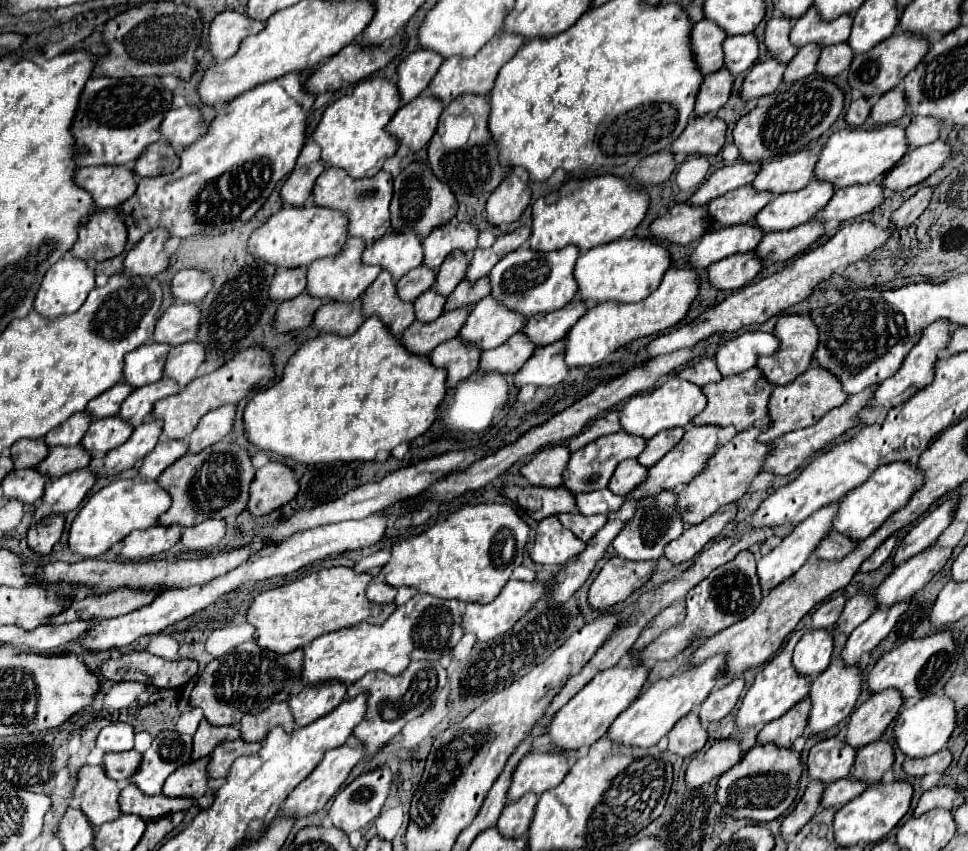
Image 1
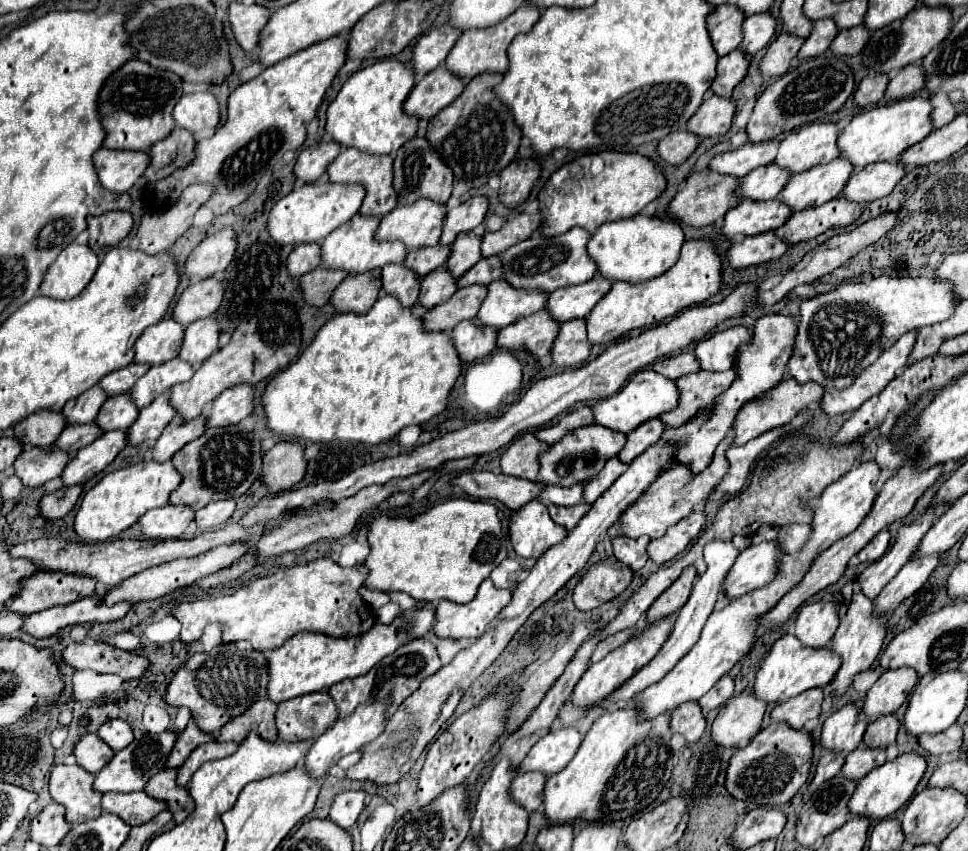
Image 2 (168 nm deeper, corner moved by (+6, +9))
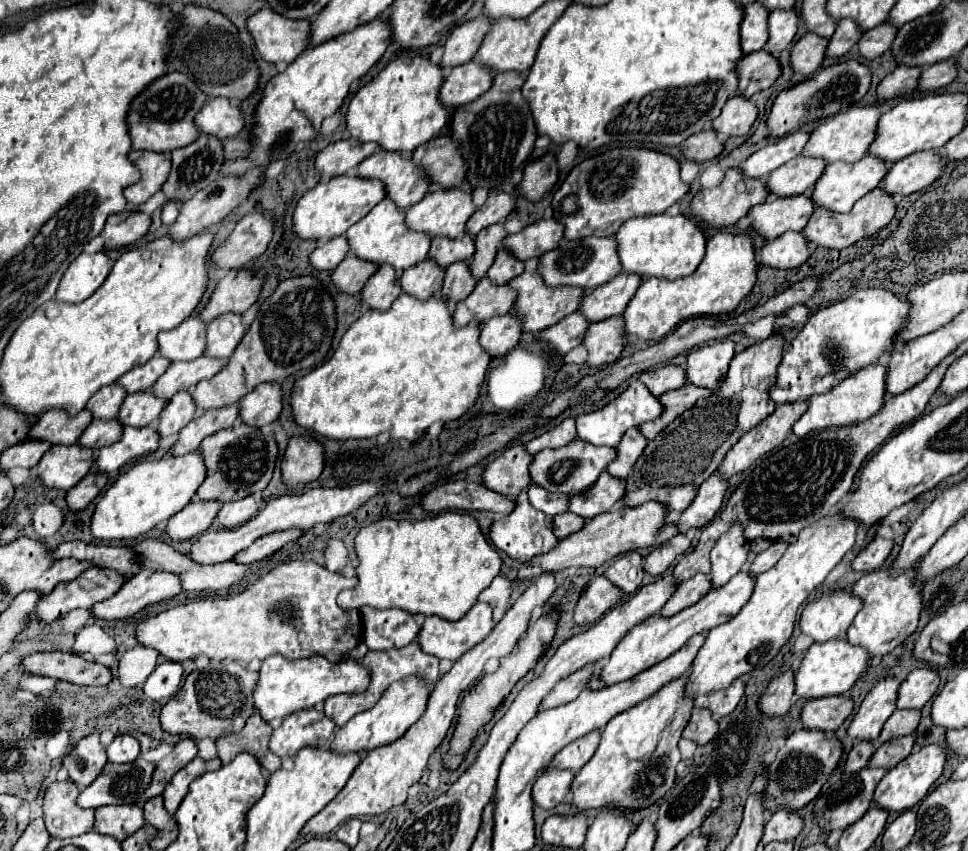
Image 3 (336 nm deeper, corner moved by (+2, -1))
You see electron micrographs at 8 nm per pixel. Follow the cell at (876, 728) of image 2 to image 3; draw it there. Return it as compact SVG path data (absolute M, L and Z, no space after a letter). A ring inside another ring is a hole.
M896 709L888 721L882 727L882 733L878 737L878 743L896 739L896 737L904 737L916 731L920 723L920 711L918 709Z

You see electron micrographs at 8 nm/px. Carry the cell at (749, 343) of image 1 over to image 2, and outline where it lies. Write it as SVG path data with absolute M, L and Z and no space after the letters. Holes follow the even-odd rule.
M730 327L698 341L696 357L706 371L726 371L736 363L738 347L752 341L752 333L746 327Z

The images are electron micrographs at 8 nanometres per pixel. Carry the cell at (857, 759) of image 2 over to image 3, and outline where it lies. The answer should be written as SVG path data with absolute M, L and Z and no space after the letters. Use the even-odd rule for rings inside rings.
M908 735L908 737L898 737L892 741L882 743L876 753L872 755L868 767L896 767L902 759L906 759L912 751L912 747L916 745L916 735Z

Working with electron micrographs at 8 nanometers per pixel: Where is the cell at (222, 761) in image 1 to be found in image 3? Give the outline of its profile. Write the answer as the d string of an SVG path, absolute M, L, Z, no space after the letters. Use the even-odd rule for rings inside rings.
M200 757L192 759L186 767L182 767L174 777L172 781L166 785L166 791L162 793L162 799L164 799L164 807L170 815L176 813L176 809L180 807L184 795L188 793L188 785L190 781L194 781L198 775L206 773L206 771L216 771L220 769L220 759L212 759L212 761L202 761Z

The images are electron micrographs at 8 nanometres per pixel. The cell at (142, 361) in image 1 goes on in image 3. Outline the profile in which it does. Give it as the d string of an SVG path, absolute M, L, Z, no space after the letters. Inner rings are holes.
M192 315L178 327L162 331L158 335L158 355L170 361L192 361L200 357L206 347L206 329L208 325L198 315Z

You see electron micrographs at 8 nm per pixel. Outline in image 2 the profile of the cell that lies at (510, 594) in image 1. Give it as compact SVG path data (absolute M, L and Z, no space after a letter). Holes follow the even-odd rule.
M486 579L480 589L478 595L470 601L470 603L452 603L452 601L440 601L436 607L436 625L434 625L434 633L438 637L452 637L452 639L474 639L480 637L488 625L492 623L492 619L508 605L508 601L512 599L512 591L508 589L500 589L492 583L492 579Z

